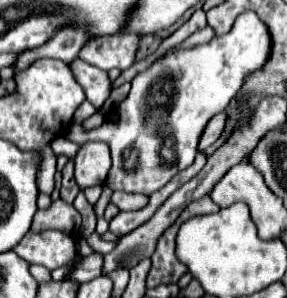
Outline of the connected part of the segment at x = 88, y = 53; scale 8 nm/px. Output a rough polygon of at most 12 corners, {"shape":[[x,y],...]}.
{"shape":[[136,34],[98,36],[80,58],[126,70],[138,50]]}

